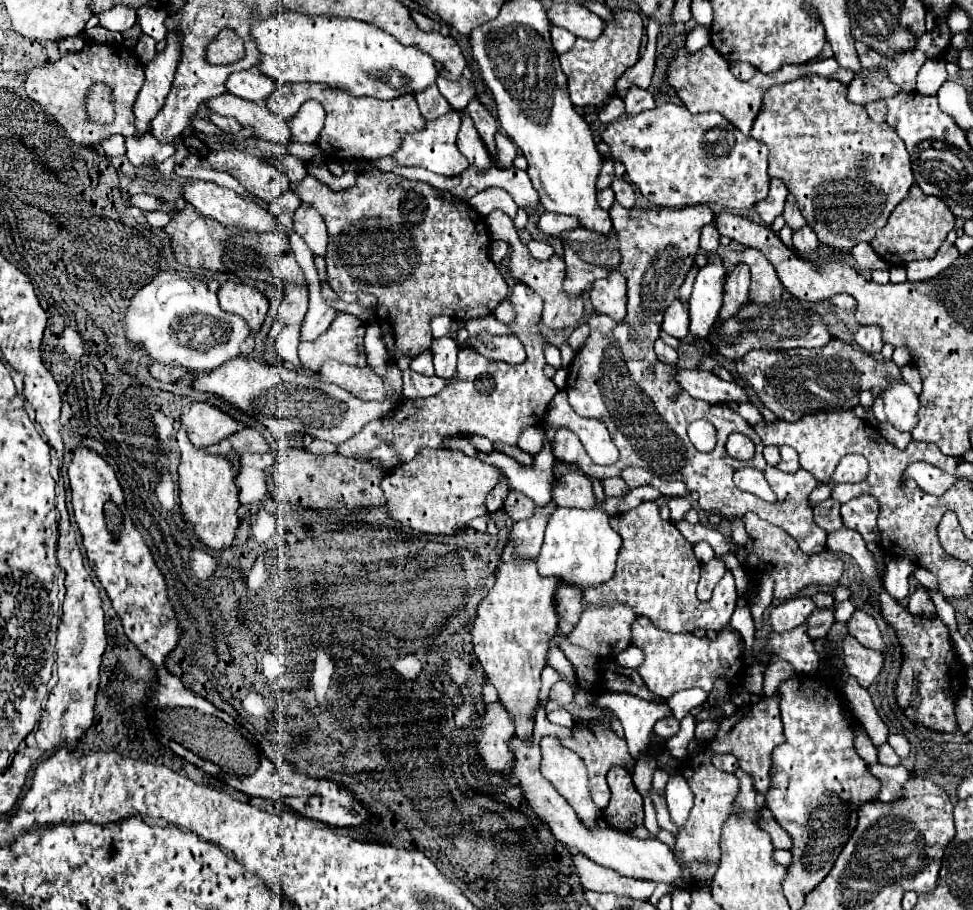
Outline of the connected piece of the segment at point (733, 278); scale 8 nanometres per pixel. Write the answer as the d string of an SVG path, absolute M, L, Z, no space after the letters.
M741 264L727 276L723 290L723 306L719 310L721 320L735 318L739 308L745 304L747 294L749 294L749 268Z

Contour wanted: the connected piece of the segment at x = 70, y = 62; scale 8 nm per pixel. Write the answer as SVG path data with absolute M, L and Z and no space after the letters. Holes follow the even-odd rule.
M85 42L85 48L75 54L65 54L59 62L47 64L43 68L35 68L29 72L25 90L27 96L33 98L41 108L45 108L71 136L71 140L77 146L95 146L101 140L121 134L121 136L133 136L133 98L137 98L137 90L141 88L141 82L145 82L143 64L137 56L131 54L129 48L117 44L97 44L97 42ZM93 82L105 82L111 88L111 98L115 102L115 120L111 124L99 124L93 122L85 112L85 96L87 90L93 86Z

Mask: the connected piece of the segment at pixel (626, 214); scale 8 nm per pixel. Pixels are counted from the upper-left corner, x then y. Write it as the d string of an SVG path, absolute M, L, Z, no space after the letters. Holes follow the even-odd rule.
M613 202L609 214L619 236L623 256L617 270L627 280L627 316L621 324L615 324L611 318L599 318L599 314L591 316L591 334L571 362L573 370L567 378L567 394L569 404L577 414L603 420L609 426L611 440L619 450L619 460L613 466L597 466L581 446L579 436L567 428L559 428L551 438L553 456L563 462L573 462L589 478L599 480L619 476L627 466L639 466L663 480L681 480L687 490L699 494L699 506L703 510L721 512L725 518L745 516L747 510L753 510L759 514L759 518L783 528L799 544L801 552L819 554L825 550L827 534L813 522L813 512L807 502L819 480L803 468L801 472L787 474L769 466L763 458L763 442L757 438L757 434L753 434L753 428L747 424L747 420L723 404L709 404L689 398L689 394L685 394L671 378L677 366L665 366L653 352L653 342L659 336L665 310L673 304L687 272L693 268L693 258L699 250L701 228L713 224L715 214L707 206L687 206L681 210L635 210L623 208L619 202ZM695 420L709 420L717 428L717 446L711 454L695 450L687 438L687 426ZM733 432L741 432L753 440L755 456L751 460L733 460L727 454L725 442ZM745 466L757 468L765 474L767 482L777 494L777 502L769 504L749 492L735 488L733 474Z

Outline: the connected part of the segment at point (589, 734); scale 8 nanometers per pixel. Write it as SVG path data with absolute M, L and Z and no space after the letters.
M589 720L589 722L577 722L575 726L577 726L579 730L577 730L571 738L561 738L561 744L563 744L565 748L577 752L577 754L583 758L583 762L585 762L585 766L587 766L587 770L589 770L589 788L591 788L593 802L595 802L601 810L605 810L611 797L607 780L605 780L605 774L607 774L613 766L623 766L625 770L629 770L629 774L633 774L633 770L635 770L635 758L629 754L627 742L621 740L621 738L617 738L615 732L613 732L611 728L607 728L605 724L601 726L599 722Z

